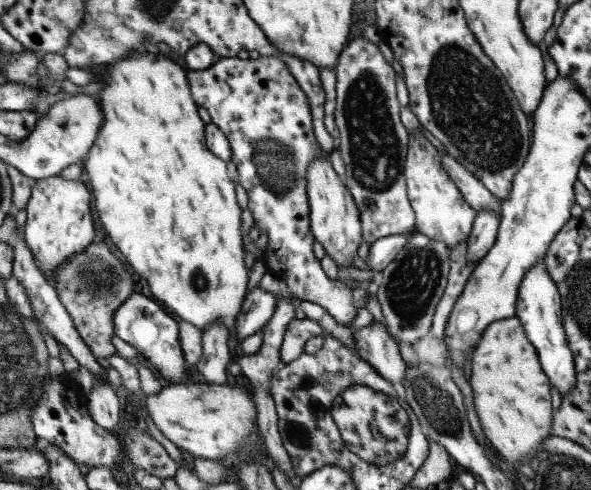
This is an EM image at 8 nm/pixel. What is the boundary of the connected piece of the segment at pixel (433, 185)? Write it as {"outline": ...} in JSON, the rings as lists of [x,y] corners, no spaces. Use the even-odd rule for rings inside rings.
{"outline":[[[420,128],[414,129],[411,137],[405,177],[409,199],[417,214],[417,233],[428,235],[434,241],[444,241],[450,249],[461,242],[467,248],[478,211],[466,202],[457,183],[444,169],[441,153],[432,145],[432,141],[428,141]]]}

